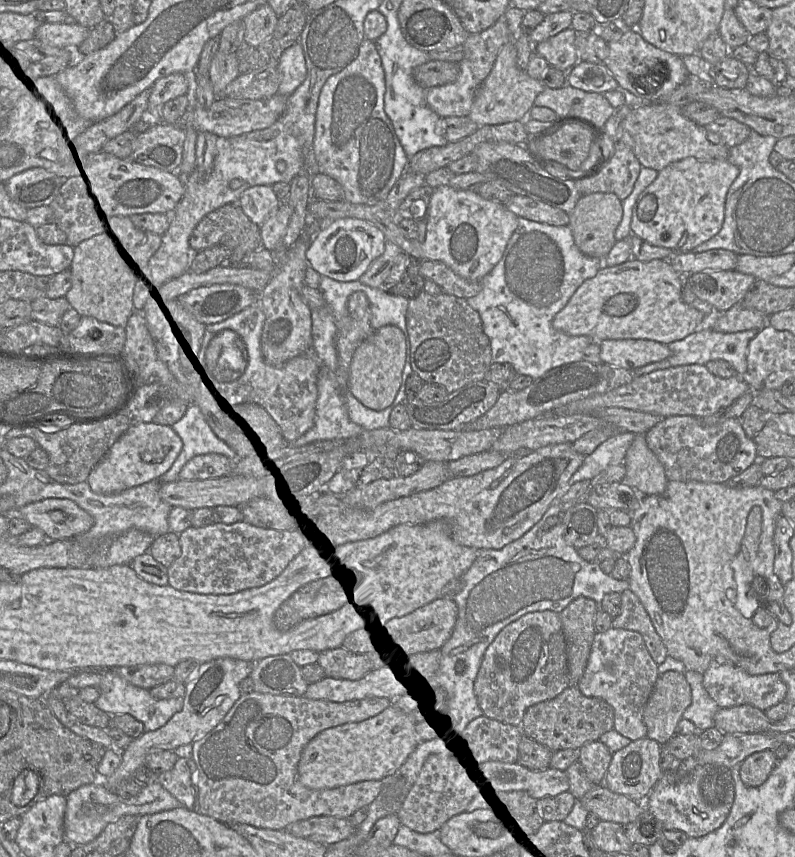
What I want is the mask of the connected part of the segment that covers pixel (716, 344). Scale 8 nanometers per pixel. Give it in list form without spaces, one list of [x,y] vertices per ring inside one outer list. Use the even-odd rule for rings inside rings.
[[[698,329],[682,340],[667,344],[671,354],[666,359],[649,363],[643,367],[634,369],[637,377],[649,374],[658,369],[665,369],[682,365],[705,365],[711,360],[725,360],[729,362],[736,372],[743,376],[747,372],[747,352],[748,345],[752,338],[756,336],[759,330],[752,329],[740,332],[724,333],[714,329]]]

